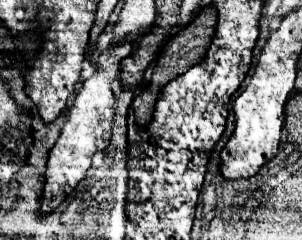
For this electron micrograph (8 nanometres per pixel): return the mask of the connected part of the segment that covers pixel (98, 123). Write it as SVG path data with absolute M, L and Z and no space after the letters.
M128 36L124 44L110 44L108 48L100 50L94 58L94 72L88 80L84 80L82 90L78 92L74 106L68 112L68 122L48 154L46 164L46 182L44 182L44 196L42 196L42 212L52 212L60 202L62 196L68 196L76 188L76 184L86 176L88 168L92 166L92 156L96 152L104 152L112 138L114 116L116 116L116 96L114 96L114 82L120 80L120 62L132 54L132 42L136 36Z

